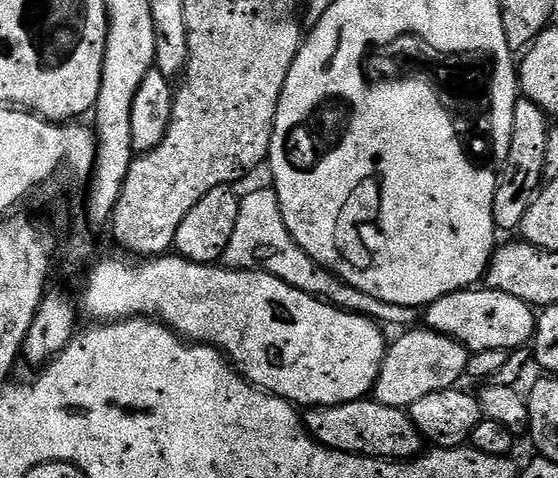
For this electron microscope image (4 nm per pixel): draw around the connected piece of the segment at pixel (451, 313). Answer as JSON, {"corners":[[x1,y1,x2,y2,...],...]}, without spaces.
{"corners":[[486,286,462,288,437,302,426,305,425,324,433,332,443,332,461,342,468,353,481,350,514,350,532,343,537,312,532,305,513,298,513,294,498,292]]}

